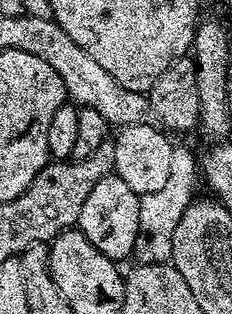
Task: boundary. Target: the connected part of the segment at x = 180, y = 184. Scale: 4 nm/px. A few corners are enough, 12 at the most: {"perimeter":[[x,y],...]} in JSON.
{"perimeter":[[173,147],[161,190],[139,197],[134,259],[165,264],[196,199],[197,156]]}

